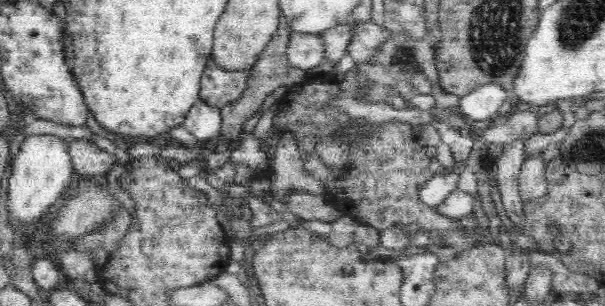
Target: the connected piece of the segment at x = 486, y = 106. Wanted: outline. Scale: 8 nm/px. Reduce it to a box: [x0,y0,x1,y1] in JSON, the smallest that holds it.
[456,82,508,122]

